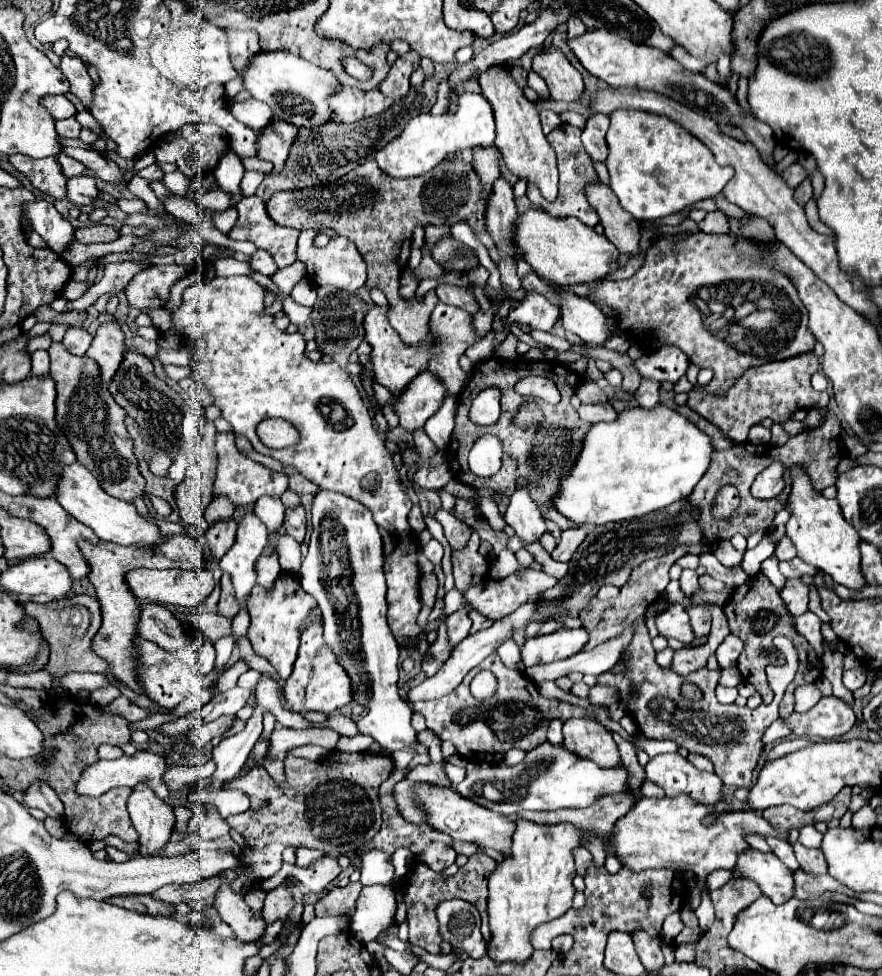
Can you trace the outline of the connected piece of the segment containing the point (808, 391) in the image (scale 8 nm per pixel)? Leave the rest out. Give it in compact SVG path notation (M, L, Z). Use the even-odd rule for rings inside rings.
M801 354L799 358L791 358L787 362L771 362L757 368L747 370L735 386L731 386L731 392L723 396L709 396L703 394L699 386L695 386L689 392L687 406L695 410L699 416L721 428L735 444L741 444L747 440L747 434L751 426L765 418L773 418L775 422L785 422L795 410L801 410L805 406L825 406L829 402L827 392L815 392L811 388L809 378L819 370L819 360L811 354Z

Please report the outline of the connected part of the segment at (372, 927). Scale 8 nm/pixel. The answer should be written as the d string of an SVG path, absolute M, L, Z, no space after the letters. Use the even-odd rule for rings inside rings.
M363 886L357 900L357 912L351 922L353 936L363 944L365 934L379 934L383 928L393 924L395 910L397 900L391 886Z

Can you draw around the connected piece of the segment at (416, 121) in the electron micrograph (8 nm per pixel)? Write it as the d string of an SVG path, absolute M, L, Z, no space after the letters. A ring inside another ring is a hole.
M461 94L455 112L441 116L419 114L409 120L401 136L391 140L375 156L379 168L393 178L415 178L433 170L447 154L473 146L491 146L495 142L495 118L491 106L479 94Z

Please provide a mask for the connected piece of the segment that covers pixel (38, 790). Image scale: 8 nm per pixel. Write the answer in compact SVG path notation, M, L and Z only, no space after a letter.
M33 784L25 792L25 806L27 808L39 808L51 818L63 818L63 810L65 810L59 796L47 784Z

